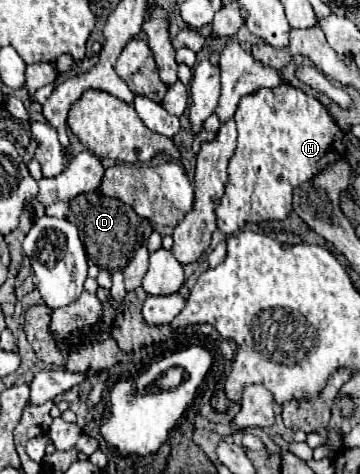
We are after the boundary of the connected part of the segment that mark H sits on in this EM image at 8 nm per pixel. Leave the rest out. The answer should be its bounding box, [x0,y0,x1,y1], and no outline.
[216,81,344,235]

